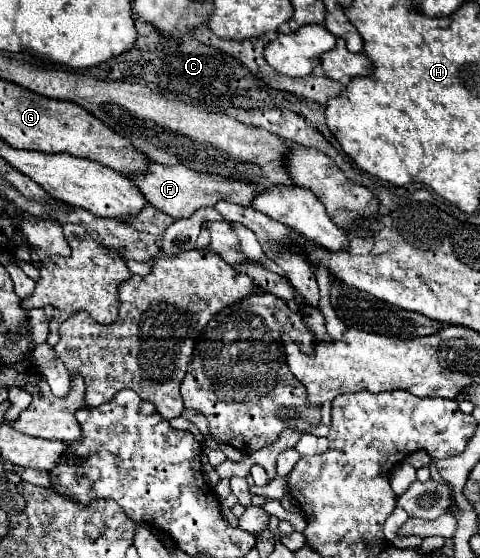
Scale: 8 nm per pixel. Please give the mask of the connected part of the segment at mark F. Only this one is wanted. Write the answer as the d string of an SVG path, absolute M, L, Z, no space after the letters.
M149 160L147 166L149 166L147 174L135 174L135 176L131 176L131 180L139 186L139 190L143 192L143 196L147 198L147 202L151 206L169 214L173 220L191 218L195 210L205 208L205 206L215 206L219 200L227 200L227 202L233 202L239 206L251 206L253 198L263 192L263 188L259 188L259 186L249 186L245 182L221 178L217 174L195 172L181 164L179 166L161 166L161 164L155 164Z

